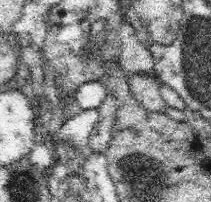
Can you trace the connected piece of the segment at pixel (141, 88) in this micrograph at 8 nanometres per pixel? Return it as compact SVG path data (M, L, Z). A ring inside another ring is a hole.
M135 74L129 76L130 92L143 109L149 112L164 112L168 107L160 92L160 82L154 74Z

